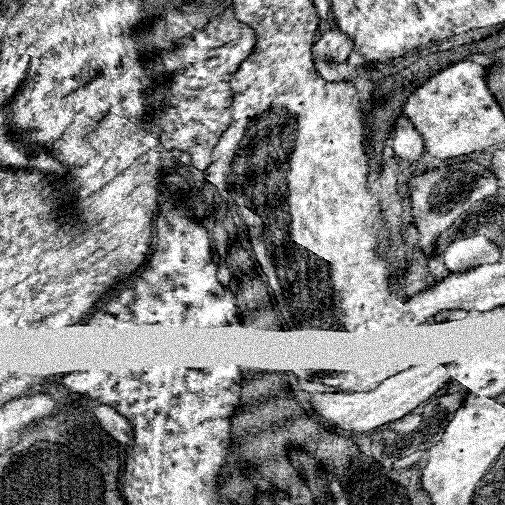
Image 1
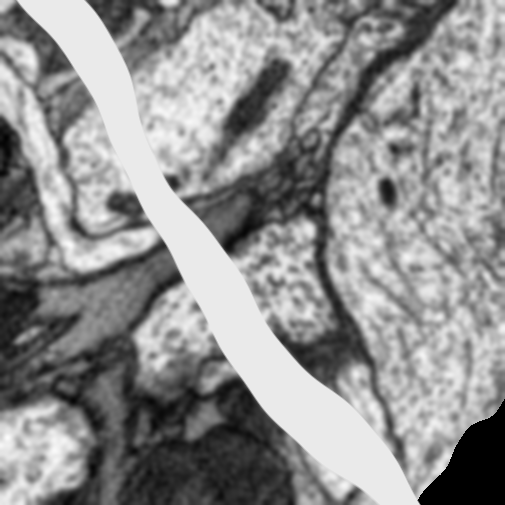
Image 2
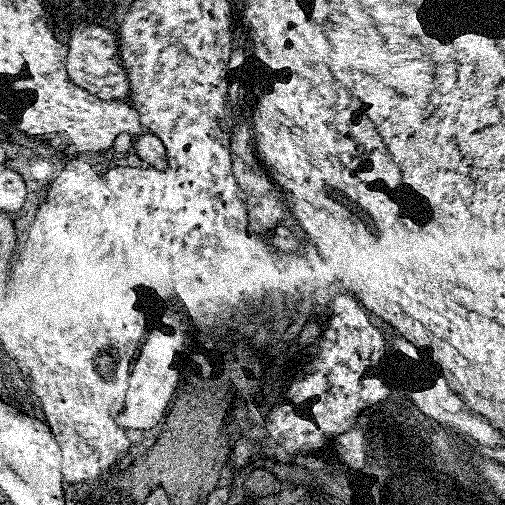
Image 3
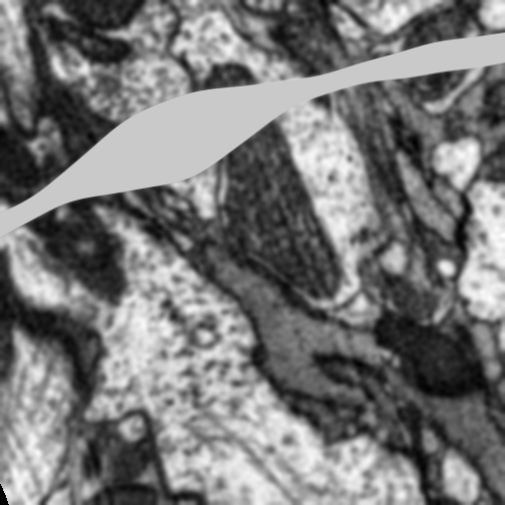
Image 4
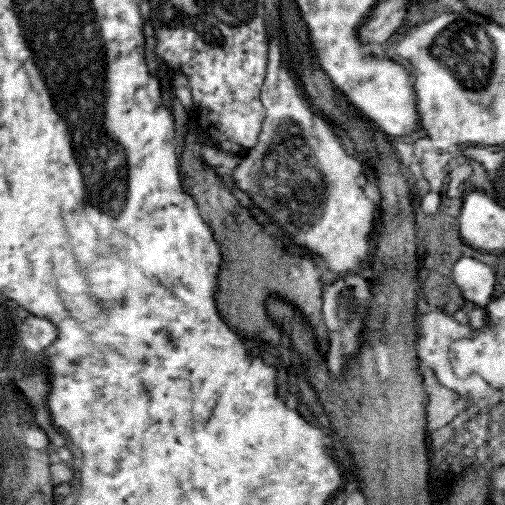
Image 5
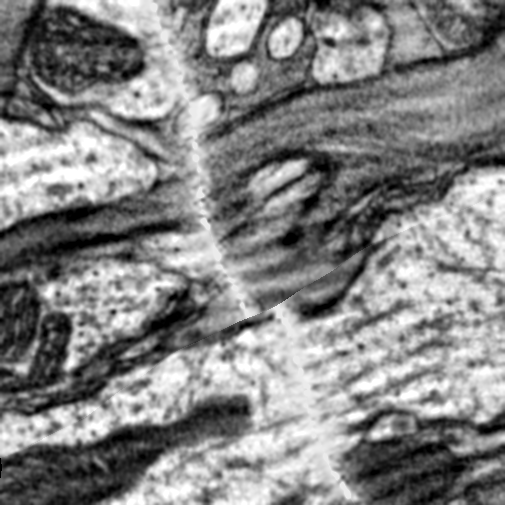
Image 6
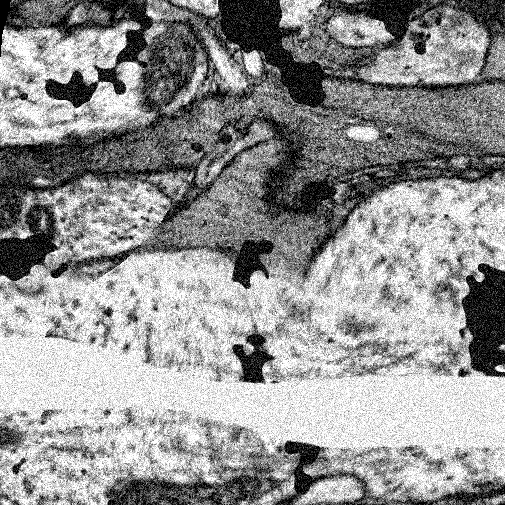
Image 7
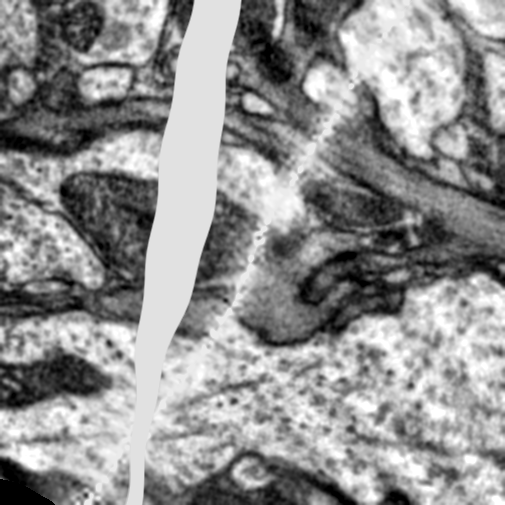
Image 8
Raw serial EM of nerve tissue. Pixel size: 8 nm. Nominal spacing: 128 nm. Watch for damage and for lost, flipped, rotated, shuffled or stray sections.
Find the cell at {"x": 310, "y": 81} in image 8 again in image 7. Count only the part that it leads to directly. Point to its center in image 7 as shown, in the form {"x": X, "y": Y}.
{"x": 353, "y": 29}

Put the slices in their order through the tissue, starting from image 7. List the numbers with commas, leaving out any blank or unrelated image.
7, 6, 5, 8, 4, 1, 2, 3

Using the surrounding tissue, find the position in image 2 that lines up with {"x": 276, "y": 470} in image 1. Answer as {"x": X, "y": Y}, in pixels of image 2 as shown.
{"x": 97, "y": 320}

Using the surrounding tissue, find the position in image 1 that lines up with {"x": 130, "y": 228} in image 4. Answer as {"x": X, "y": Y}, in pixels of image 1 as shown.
{"x": 164, "y": 179}

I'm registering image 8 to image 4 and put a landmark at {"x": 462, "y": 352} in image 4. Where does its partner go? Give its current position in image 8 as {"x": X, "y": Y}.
{"x": 459, "y": 210}

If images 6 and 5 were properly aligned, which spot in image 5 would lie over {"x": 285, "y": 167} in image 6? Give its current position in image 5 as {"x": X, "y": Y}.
{"x": 338, "y": 259}

